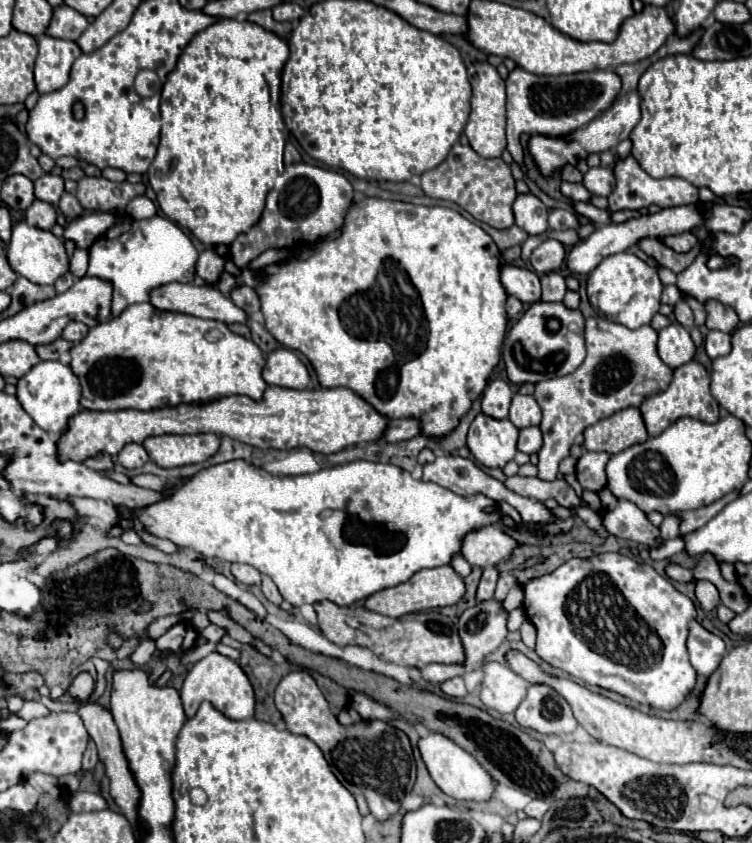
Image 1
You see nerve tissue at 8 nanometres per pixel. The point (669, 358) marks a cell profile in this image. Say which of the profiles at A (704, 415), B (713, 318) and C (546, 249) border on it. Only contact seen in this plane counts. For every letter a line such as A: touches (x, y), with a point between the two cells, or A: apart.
A: touches (685, 363)
B: apart
C: apart

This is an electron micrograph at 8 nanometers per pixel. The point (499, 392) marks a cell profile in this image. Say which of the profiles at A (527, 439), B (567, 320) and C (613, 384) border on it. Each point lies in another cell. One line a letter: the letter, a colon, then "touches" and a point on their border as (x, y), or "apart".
A: apart
B: touches (508, 381)
C: apart

